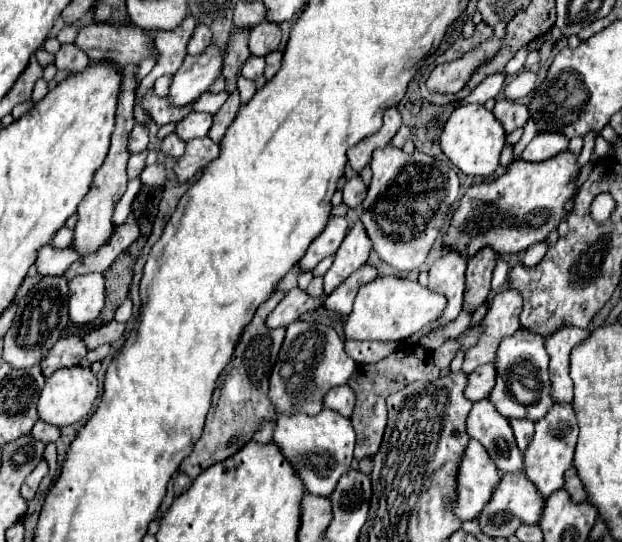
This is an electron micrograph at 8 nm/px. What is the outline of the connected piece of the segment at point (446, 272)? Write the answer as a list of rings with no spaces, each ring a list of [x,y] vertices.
[[[447,252],[429,270],[429,290],[447,298],[447,308],[443,310],[443,316],[439,316],[437,322],[431,322],[431,328],[439,328],[453,322],[463,310],[465,268],[467,260],[463,260],[461,254]]]

